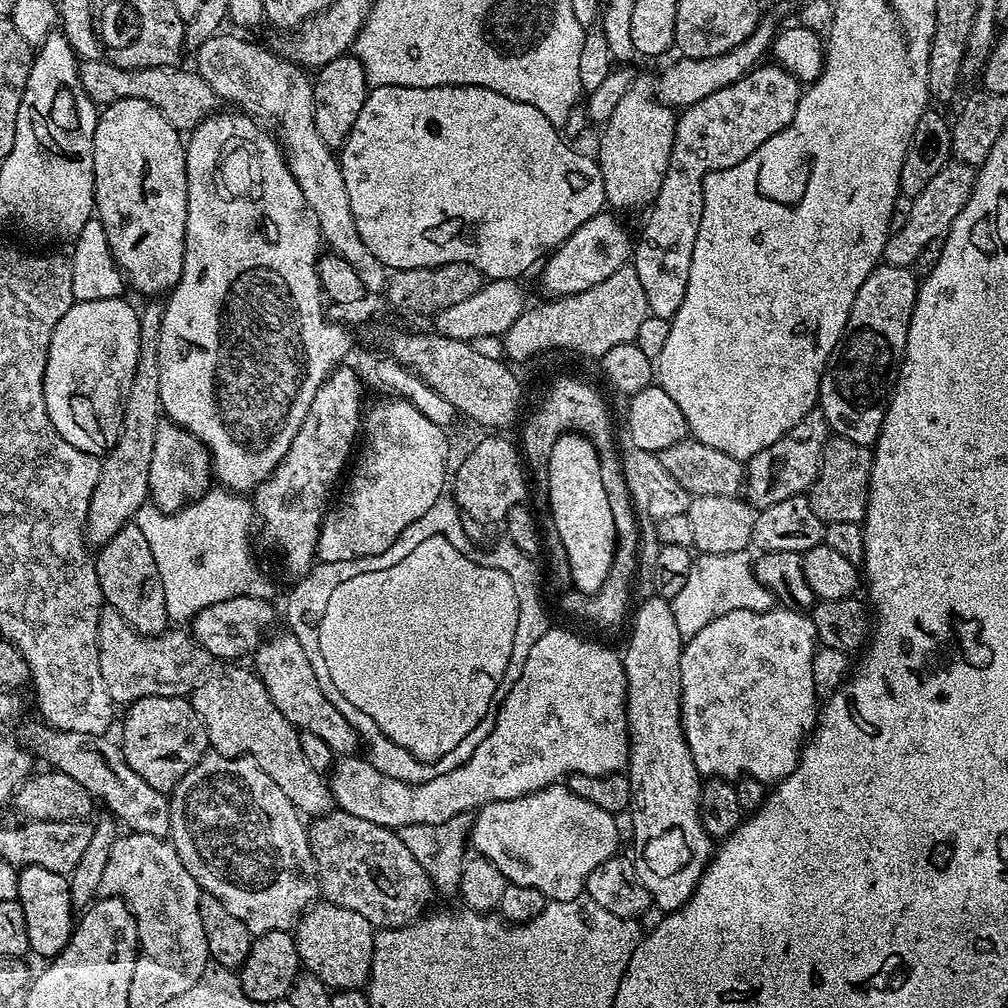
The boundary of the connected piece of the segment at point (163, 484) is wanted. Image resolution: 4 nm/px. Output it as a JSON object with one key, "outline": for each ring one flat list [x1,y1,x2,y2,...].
{"outline":[[161,422,154,434,154,458,150,458,148,495,164,512,177,512,206,495,214,484,212,458,199,438,171,422]]}

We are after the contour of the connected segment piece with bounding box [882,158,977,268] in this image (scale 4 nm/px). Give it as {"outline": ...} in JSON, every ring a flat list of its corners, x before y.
{"outline":[[955,158,949,160,946,166,942,166,942,170,938,170,938,174,934,174,934,179,926,185,926,190,912,197,910,218,906,218,904,229,889,235,884,247,883,263,912,268,918,254,922,254,922,250,933,247,947,233,954,218,958,218,962,206,966,206,970,198,976,174,977,169,973,165,963,164,961,160]]}

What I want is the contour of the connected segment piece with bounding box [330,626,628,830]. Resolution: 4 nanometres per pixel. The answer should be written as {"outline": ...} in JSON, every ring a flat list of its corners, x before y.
{"outline":[[549,627,546,634,534,642,534,647,530,654,526,654,525,665,522,666,521,674,505,698,501,701,497,710,496,721,493,729,486,738,482,739,478,748,470,754,469,760,458,766,450,773,442,774,441,777,432,778,430,781,424,781,421,784,407,784,398,778,390,778,382,770,378,770,363,755,353,754,351,756,339,757,333,763,330,769,330,787,332,790,332,799,335,807,346,814,358,814,358,818,366,818,366,822,374,822,378,826,386,826,393,830,399,830,410,826,411,824,445,824,447,820,452,820,455,816,463,816,479,810,484,804,498,802,504,799,522,798,534,791,540,791,548,784,555,784,563,781,565,778,581,772,591,776,608,776,611,772,619,772,628,763,628,687,624,677,624,661,619,651,615,652,612,648,603,648,600,644,591,644,588,640,583,640,576,632,567,632,564,628]]}

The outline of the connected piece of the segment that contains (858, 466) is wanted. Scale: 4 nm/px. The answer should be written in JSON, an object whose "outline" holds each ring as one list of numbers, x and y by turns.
{"outline":[[829,435,822,450,822,462,816,475,816,481,806,495,814,514,825,525,834,522,854,522,860,524,866,514,868,505,868,483,872,469,872,448,866,444,850,442,850,438]]}

